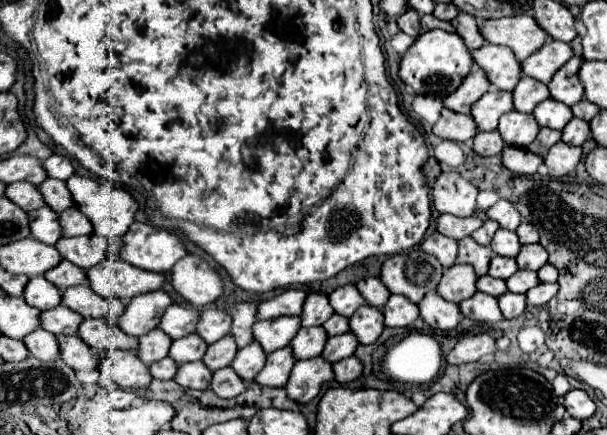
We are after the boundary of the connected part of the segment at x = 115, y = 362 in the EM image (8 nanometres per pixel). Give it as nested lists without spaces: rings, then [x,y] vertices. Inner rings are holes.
[[[113,350],[105,352],[101,356],[101,386],[107,388],[127,388],[127,390],[137,390],[137,388],[147,388],[153,380],[151,370],[145,362],[135,352],[127,350]]]

